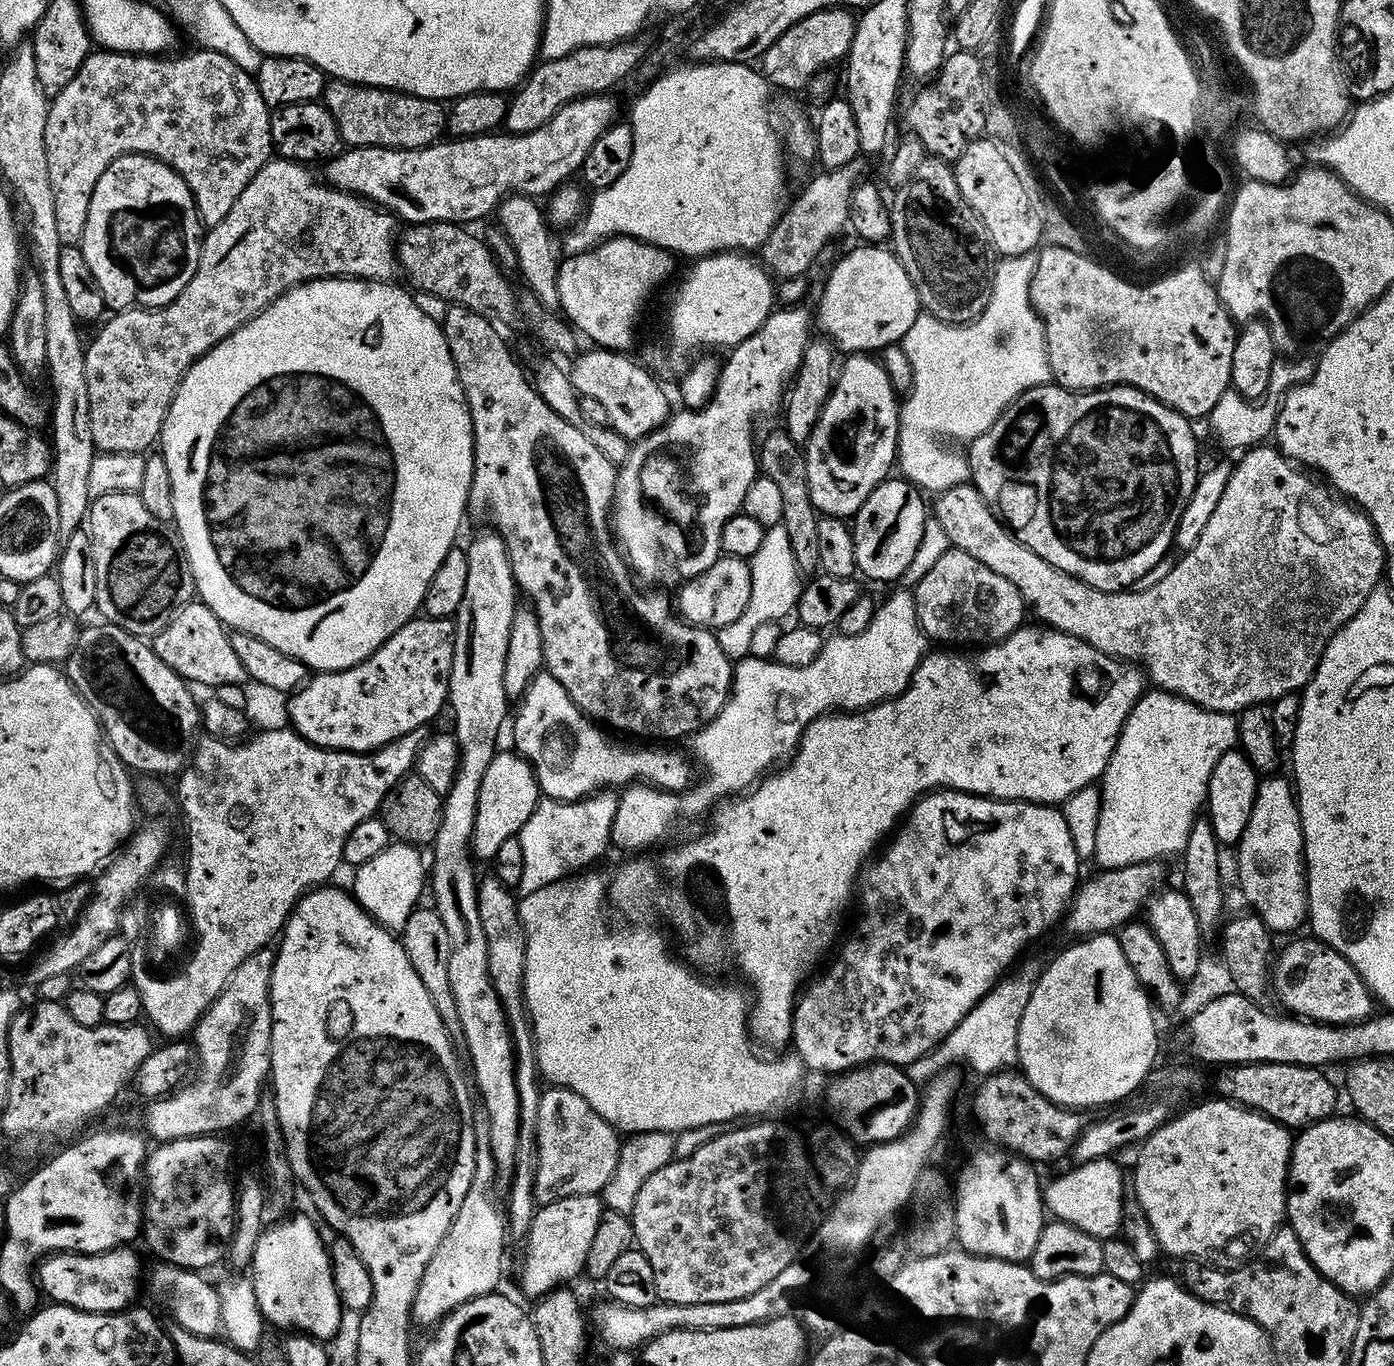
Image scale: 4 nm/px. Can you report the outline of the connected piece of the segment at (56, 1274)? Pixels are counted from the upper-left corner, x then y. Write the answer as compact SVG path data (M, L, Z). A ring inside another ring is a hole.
M130 1246L112 1248L99 1253L71 1250L51 1253L37 1263L36 1281L39 1291L53 1303L70 1305L90 1313L112 1313L129 1307L138 1292L142 1266Z

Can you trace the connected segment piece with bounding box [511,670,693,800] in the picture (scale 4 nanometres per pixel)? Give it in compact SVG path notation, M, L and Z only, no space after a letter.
M541 670L535 676L535 678L530 682L530 686L526 691L524 691L524 695L519 697L518 704L520 704L520 709L515 709L514 719L511 721L512 724L512 740L514 743L515 751L519 752L521 756L524 757L525 760L530 762L530 766L534 770L534 774L536 775L536 781L538 782L538 786L540 787L541 793L549 800L582 800L585 796L592 795L593 792L597 790L607 789L609 786L616 786L612 784L620 784L619 786L627 785L629 782L643 782L646 784L653 785L658 788L663 788L666 792L683 792L685 789L689 787L693 783L692 780L692 768L693 765L690 763L689 757L685 755L683 756L680 752L667 752L667 747L664 746L652 746L656 748L627 748L624 744L615 744L614 741L611 740L610 737L607 736L609 733L605 731L603 727L597 721L590 719L588 716L585 716L584 713L578 710L578 706L574 706L574 702L570 702L570 694L566 694L566 690L562 690L562 686L558 682L558 678L554 678L550 675L546 670Z

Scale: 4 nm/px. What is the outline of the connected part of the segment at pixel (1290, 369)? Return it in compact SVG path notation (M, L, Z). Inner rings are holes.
M1304 354L1299 358L1277 359L1270 374L1270 386L1266 386L1266 394L1258 400L1247 400L1235 390L1224 392L1210 413L1213 434L1228 448L1247 450L1263 445L1267 441L1264 439L1273 435L1276 413L1280 410L1284 395L1296 384L1304 384L1314 374L1316 360L1310 357L1311 355Z

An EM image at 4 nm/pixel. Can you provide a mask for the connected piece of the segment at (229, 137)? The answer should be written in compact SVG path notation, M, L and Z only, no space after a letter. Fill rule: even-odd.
M93 50L89 52L86 62L82 62L82 66L78 66L78 74L74 74L73 80L57 96L51 97L46 118L46 166L50 170L50 190L54 192L54 219L58 225L58 238L61 245L79 245L84 236L86 214L90 210L90 194L94 194L94 186L98 182L98 178L102 178L102 174L106 174L106 166L110 166L110 162L114 162L127 152L141 152L147 156L153 156L166 162L166 166L175 170L184 179L186 186L190 186L196 209L200 215L200 223L208 228L218 226L218 222L222 222L222 218L226 218L226 214L230 214L230 206L234 206L234 202L238 202L238 194L242 194L242 190L246 190L246 186L250 186L250 178L254 178L254 174L258 174L258 170L262 170L262 166L267 160L273 159L274 149L270 134L272 112L262 98L262 94L258 94L255 75L242 70L242 66L234 66L234 62L230 62L230 58L226 58L226 54L196 50L192 60L179 60L178 57L172 55Z

